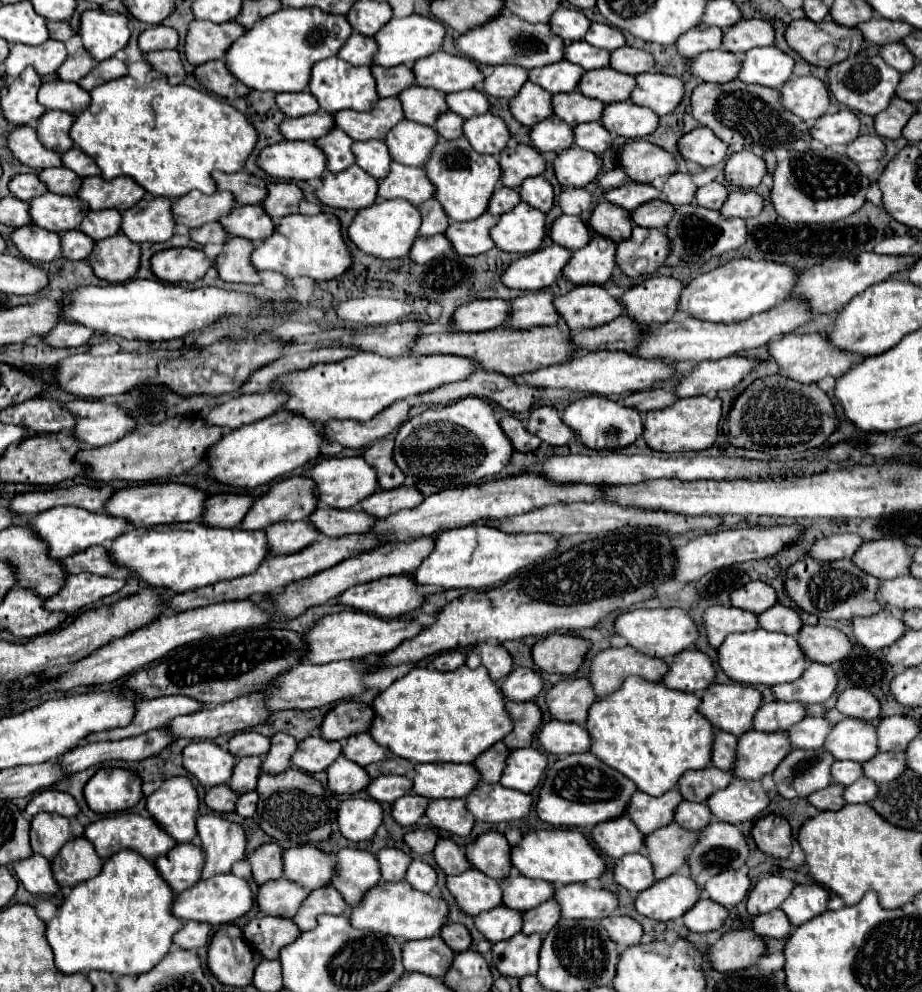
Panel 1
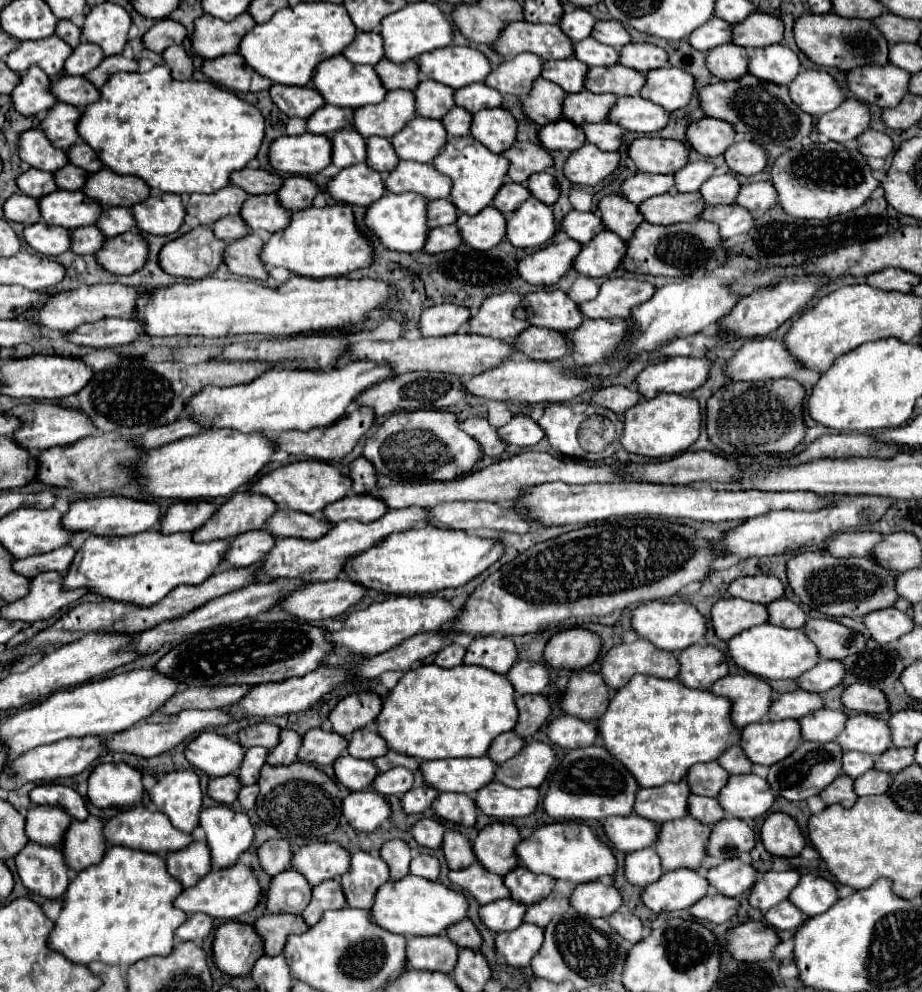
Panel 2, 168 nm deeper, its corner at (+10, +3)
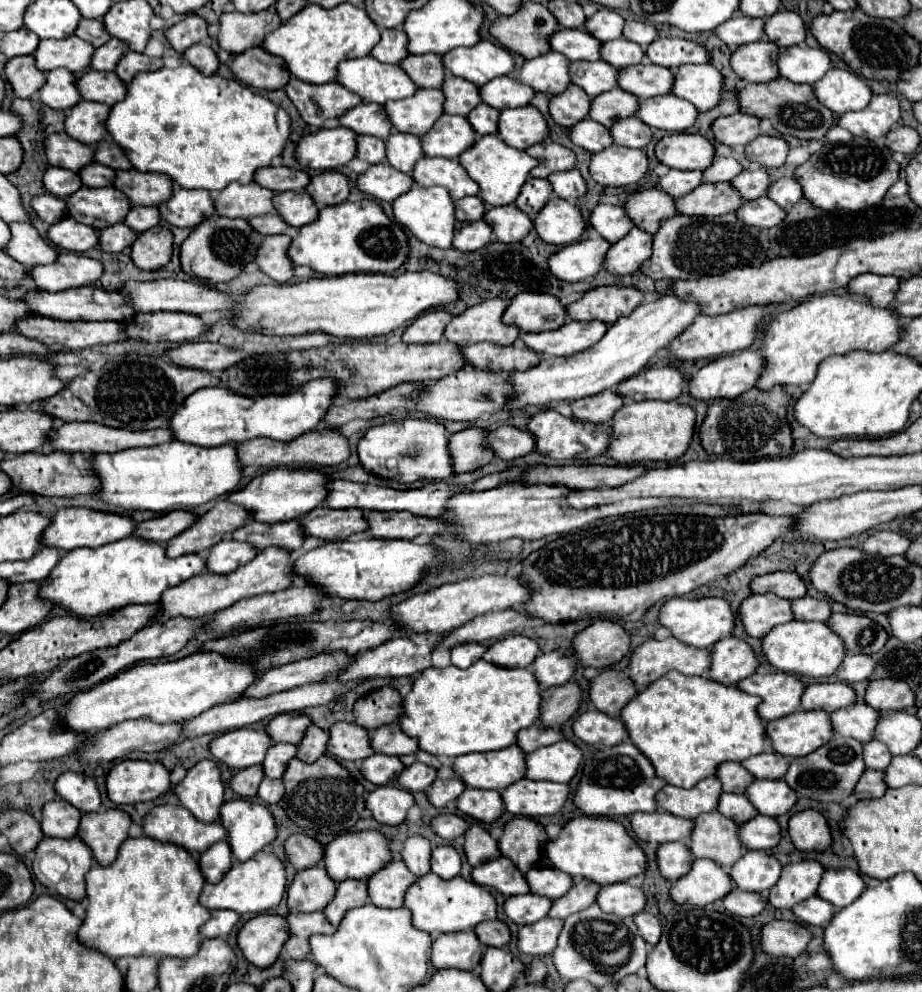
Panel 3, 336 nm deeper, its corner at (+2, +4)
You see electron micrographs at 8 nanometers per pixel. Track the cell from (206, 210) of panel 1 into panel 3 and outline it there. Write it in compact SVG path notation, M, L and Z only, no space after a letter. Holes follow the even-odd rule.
M256 182L250 184L228 184L222 192L214 194L216 200L216 214L226 218L254 218L262 214L274 212L272 204L274 192L262 188Z

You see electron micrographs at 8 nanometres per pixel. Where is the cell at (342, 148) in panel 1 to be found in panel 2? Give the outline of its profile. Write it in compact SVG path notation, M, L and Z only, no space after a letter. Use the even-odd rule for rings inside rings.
M352 127L336 131L332 137L332 163L340 169L366 159L366 141Z

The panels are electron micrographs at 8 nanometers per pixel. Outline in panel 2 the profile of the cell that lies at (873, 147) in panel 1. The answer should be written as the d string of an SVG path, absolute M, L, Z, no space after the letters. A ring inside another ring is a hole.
M866 129L856 141L858 141L858 151L864 157L888 157L894 151L892 139L874 129Z

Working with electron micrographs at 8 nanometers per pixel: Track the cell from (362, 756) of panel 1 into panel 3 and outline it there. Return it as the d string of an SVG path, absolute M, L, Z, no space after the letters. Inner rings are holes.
M392 722L388 726L380 726L374 732L370 732L372 736L372 748L380 754L386 752L418 752L418 740L412 736L406 736L400 728L398 722Z

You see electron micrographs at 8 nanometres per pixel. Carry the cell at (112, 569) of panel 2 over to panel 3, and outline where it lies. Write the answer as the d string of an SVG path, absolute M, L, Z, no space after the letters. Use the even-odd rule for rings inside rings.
M128 536L102 548L76 548L74 552L66 552L50 576L40 584L38 596L54 606L62 606L74 616L94 618L130 604L154 604L164 590L204 572L204 564L204 558L198 554L172 560L166 556L164 544L150 544Z

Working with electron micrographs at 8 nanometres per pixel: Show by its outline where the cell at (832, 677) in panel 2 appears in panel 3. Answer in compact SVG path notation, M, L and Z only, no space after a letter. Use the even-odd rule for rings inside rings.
M848 654L842 668L838 668L838 680L842 682L860 682L872 676L872 672L876 670L876 660L872 656L866 654Z

